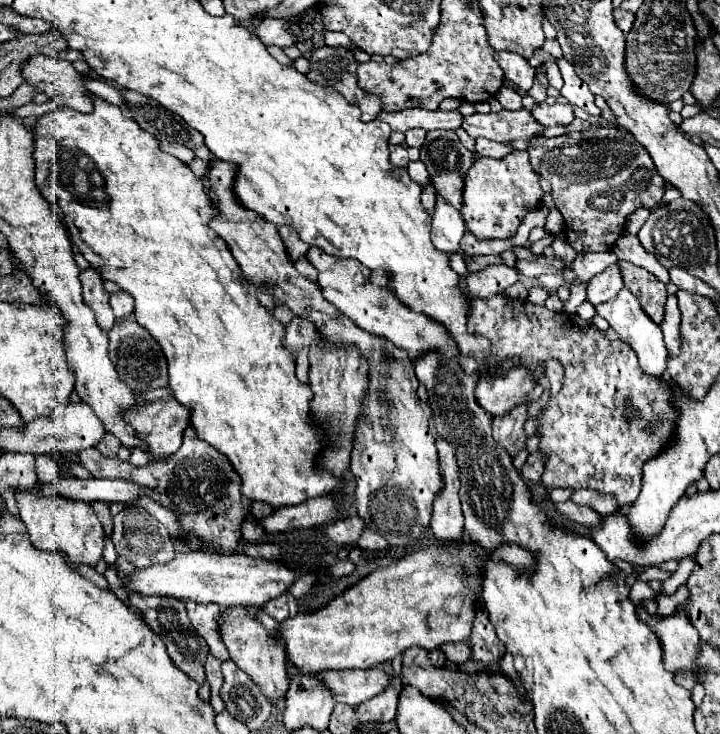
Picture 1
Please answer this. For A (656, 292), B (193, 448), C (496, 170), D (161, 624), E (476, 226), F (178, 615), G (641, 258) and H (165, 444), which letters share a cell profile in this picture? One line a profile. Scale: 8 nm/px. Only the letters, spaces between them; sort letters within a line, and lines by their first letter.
A
B
C E
D F
G
H

